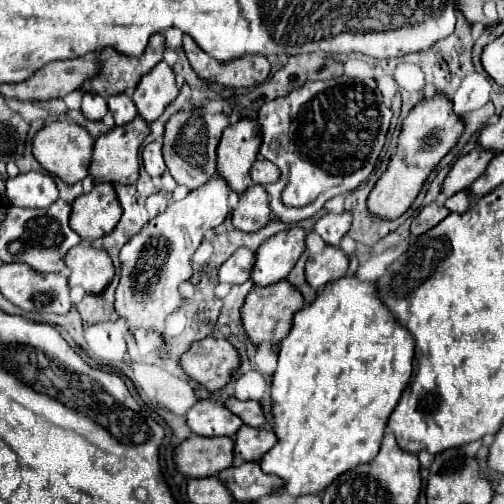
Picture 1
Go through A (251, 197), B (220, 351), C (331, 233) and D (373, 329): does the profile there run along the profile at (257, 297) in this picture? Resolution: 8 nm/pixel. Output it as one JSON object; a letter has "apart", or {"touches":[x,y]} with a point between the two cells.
{"A":"apart","B":"apart","C":"apart","D":{"touches":[291,326]}}

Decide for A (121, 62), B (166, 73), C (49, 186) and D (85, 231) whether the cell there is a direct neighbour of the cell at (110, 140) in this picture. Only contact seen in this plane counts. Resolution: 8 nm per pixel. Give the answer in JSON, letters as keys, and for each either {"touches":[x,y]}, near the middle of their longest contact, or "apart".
{"A":"apart","B":{"touches":[143,118]},"C":"apart","D":{"touches":[105,181]}}

